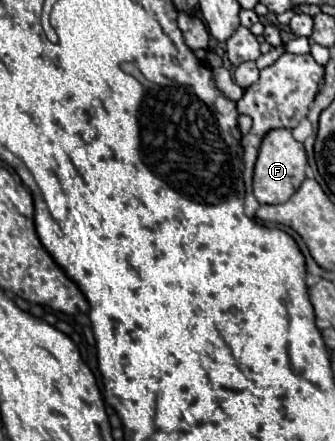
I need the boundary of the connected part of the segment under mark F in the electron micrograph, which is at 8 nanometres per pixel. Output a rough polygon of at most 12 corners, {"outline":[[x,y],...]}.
{"outline":[[270,131],[254,169],[258,203],[284,203],[306,179],[306,149]]}

